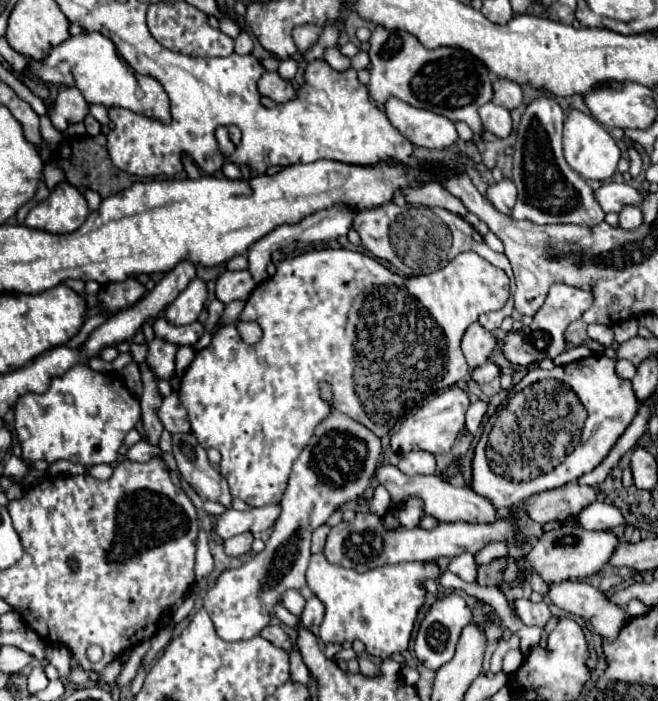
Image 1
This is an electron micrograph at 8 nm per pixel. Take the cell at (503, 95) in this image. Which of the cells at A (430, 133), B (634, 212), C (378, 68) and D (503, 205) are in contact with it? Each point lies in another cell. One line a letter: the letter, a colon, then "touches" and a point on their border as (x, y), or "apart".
A: apart
B: apart
C: touches (491, 89)
D: apart

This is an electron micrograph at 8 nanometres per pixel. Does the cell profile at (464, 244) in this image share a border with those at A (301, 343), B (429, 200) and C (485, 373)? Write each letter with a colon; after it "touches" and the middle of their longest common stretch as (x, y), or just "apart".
A: touches (488, 262)
B: touches (450, 212)
C: apart

